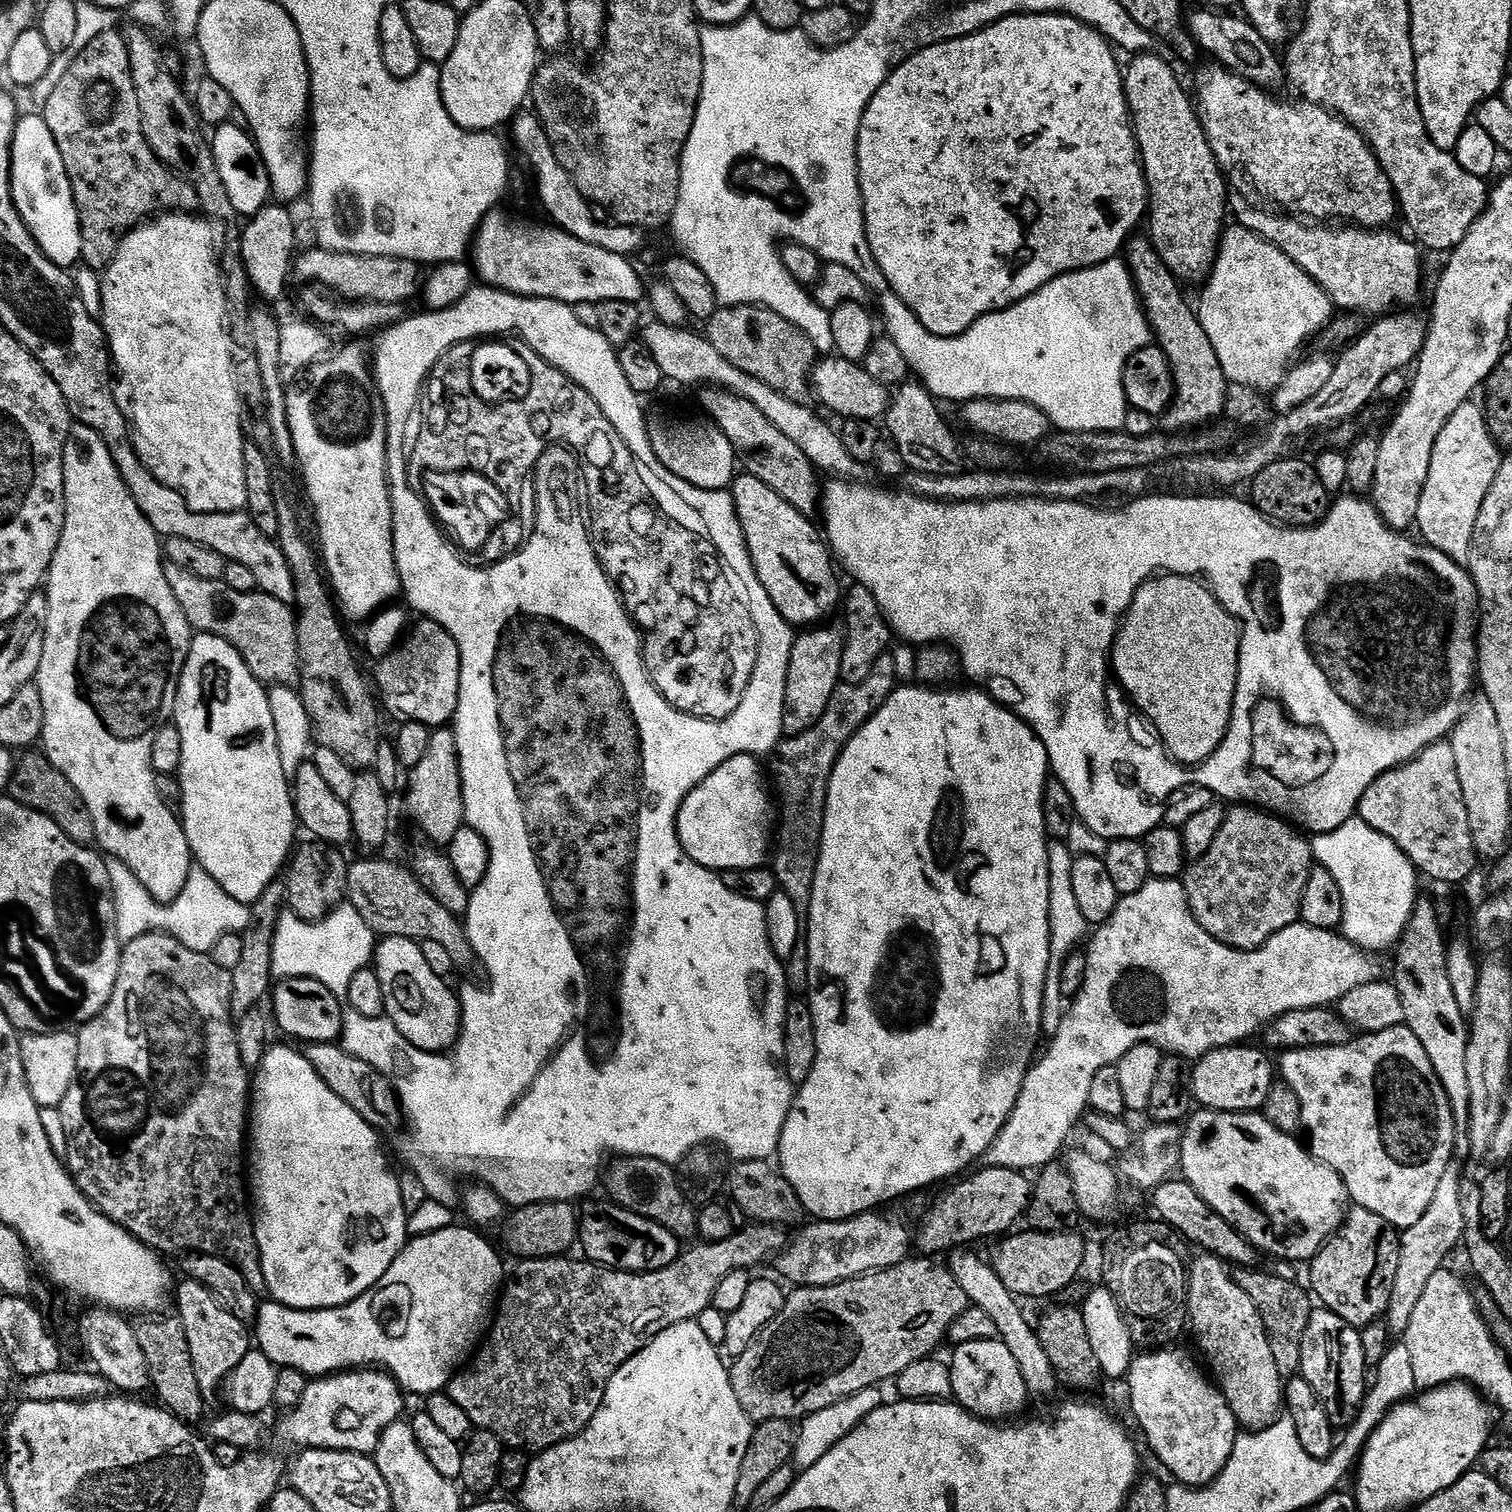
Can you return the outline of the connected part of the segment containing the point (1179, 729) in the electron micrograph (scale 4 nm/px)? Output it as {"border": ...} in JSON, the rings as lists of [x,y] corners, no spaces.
{"border":[[[1157,574],[1151,580],[1147,580],[1134,594],[1132,605],[1125,612],[1120,627],[1116,630],[1116,638],[1112,641],[1110,653],[1110,668],[1114,673],[1114,680],[1128,691],[1127,699],[1131,701],[1135,709],[1145,716],[1160,735],[1159,743],[1165,752],[1178,764],[1185,766],[1199,766],[1208,760],[1218,750],[1218,746],[1226,738],[1228,727],[1232,721],[1232,707],[1236,697],[1238,686],[1238,670],[1240,669],[1240,638],[1242,625],[1235,620],[1230,613],[1220,605],[1219,598],[1212,592],[1207,583],[1191,576],[1178,576],[1175,574]]]}

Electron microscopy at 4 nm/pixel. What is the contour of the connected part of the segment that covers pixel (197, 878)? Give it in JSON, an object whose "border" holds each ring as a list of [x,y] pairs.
{"border":[[[112,860],[110,867],[114,898],[117,902],[122,902],[127,914],[134,921],[144,924],[142,926],[159,928],[167,936],[178,937],[182,946],[190,946],[190,950],[211,954],[214,942],[218,942],[222,934],[243,934],[250,922],[249,905],[230,898],[230,894],[226,894],[226,890],[222,890],[222,886],[218,886],[218,882],[214,882],[214,878],[210,878],[210,874],[206,874],[206,870],[199,866],[193,867],[190,886],[182,894],[178,894],[172,904],[160,904],[155,900],[146,886],[142,886],[142,882],[138,882],[138,878],[134,878],[134,874],[130,874],[130,870],[122,862]]]}

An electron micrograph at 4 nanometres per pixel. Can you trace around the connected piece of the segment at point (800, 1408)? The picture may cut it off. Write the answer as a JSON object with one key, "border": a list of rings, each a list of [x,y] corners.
{"border":[[[918,1256],[916,1260],[915,1258],[909,1258],[899,1263],[898,1266],[887,1268],[885,1271],[868,1272],[864,1276],[834,1286],[822,1286],[821,1288],[797,1287],[792,1292],[789,1291],[780,1313],[760,1331],[756,1336],[756,1341],[741,1356],[737,1356],[731,1361],[730,1375],[734,1386],[734,1394],[738,1398],[742,1410],[746,1410],[746,1414],[756,1424],[770,1422],[771,1420],[799,1422],[805,1420],[810,1414],[818,1414],[818,1410],[826,1410],[826,1406],[834,1406],[834,1402],[842,1402],[842,1398],[850,1398],[850,1394],[858,1394],[858,1390],[874,1388],[883,1385],[883,1380],[891,1381],[895,1379],[896,1375],[910,1366],[911,1362],[927,1359],[932,1353],[935,1353],[932,1351],[942,1340],[945,1341],[951,1324],[970,1305],[968,1295],[958,1284],[952,1272],[949,1272],[947,1267],[944,1267],[941,1263],[940,1265],[936,1263],[938,1262],[933,1259]]]}

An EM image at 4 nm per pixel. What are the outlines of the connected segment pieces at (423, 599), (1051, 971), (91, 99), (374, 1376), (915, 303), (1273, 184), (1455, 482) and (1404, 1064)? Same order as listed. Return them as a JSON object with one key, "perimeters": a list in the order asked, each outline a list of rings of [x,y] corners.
{"perimeters":[[[[473,286],[472,289],[470,289],[468,293],[466,293],[466,295],[462,297],[462,299],[460,299],[454,306],[450,306],[449,308],[443,310],[424,310],[424,313],[422,313],[421,316],[411,316],[412,315],[409,315],[407,318],[401,320],[400,323],[395,324],[393,328],[385,328],[383,332],[379,333],[377,340],[380,341],[378,341],[376,344],[376,360],[374,356],[374,379],[376,382],[376,391],[380,394],[380,401],[384,404],[386,418],[388,419],[388,486],[392,490],[392,533],[394,534],[394,558],[396,559],[398,574],[400,575],[400,586],[402,589],[403,599],[408,599],[409,602],[412,603],[418,611],[420,611],[419,615],[421,617],[441,624],[441,626],[443,626],[443,628],[446,629],[450,635],[452,635],[454,642],[460,651],[460,697],[458,698],[458,710],[456,711],[454,717],[454,731],[456,734],[456,745],[458,746],[458,758],[460,759],[460,773],[462,774],[464,822],[467,827],[478,830],[478,834],[482,834],[482,838],[488,847],[488,869],[486,870],[486,876],[482,878],[480,885],[478,885],[477,888],[471,889],[468,898],[468,911],[466,913],[466,927],[468,929],[470,946],[472,947],[475,959],[477,961],[481,960],[481,962],[484,963],[484,968],[486,971],[488,971],[488,980],[490,983],[492,983],[492,985],[490,985],[488,988],[488,992],[483,992],[482,989],[475,988],[475,986],[472,984],[466,985],[462,990],[459,989],[458,995],[460,998],[460,1018],[462,1021],[460,1036],[456,1039],[453,1047],[439,1054],[435,1052],[427,1052],[426,1050],[422,1050],[418,1046],[411,1044],[410,1041],[407,1040],[407,1038],[404,1037],[400,1031],[398,1031],[398,1029],[396,1029],[394,1022],[385,1018],[384,1016],[379,1016],[378,1018],[362,1018],[362,1014],[358,1014],[357,1012],[353,1012],[351,1010],[345,1011],[344,1013],[344,1034],[342,1037],[343,1048],[350,1054],[354,1054],[354,1058],[362,1058],[362,1062],[370,1062],[370,1066],[374,1066],[374,1070],[381,1072],[381,1074],[390,1081],[390,1083],[396,1088],[396,1095],[400,1098],[400,1107],[403,1115],[406,1117],[407,1123],[408,1120],[410,1123],[412,1123],[413,1136],[408,1140],[408,1152],[410,1155],[416,1156],[414,1171],[416,1171],[418,1174],[418,1178],[422,1178],[422,1186],[426,1186],[426,1194],[428,1195],[429,1199],[424,1202],[422,1206],[418,1208],[418,1210],[409,1215],[408,1233],[411,1237],[415,1238],[417,1236],[425,1236],[428,1233],[436,1233],[438,1230],[446,1229],[453,1225],[454,1220],[452,1220],[452,1212],[446,1205],[444,1205],[450,1203],[452,1200],[452,1172],[465,1172],[465,1174],[468,1176],[477,1176],[475,1178],[477,1181],[489,1184],[493,1190],[500,1193],[505,1205],[515,1206],[516,1208],[525,1208],[528,1204],[541,1204],[547,1200],[571,1200],[573,1202],[579,1201],[579,1196],[586,1195],[587,1192],[595,1186],[595,1184],[599,1185],[601,1183],[602,1173],[605,1171],[606,1161],[609,1159],[608,1152],[613,1152],[611,1155],[616,1158],[621,1156],[658,1158],[662,1162],[666,1162],[667,1164],[671,1164],[673,1166],[676,1166],[678,1163],[680,1163],[680,1160],[683,1159],[685,1152],[688,1152],[691,1148],[698,1147],[700,1144],[719,1145],[720,1148],[727,1152],[729,1157],[736,1162],[742,1160],[771,1161],[773,1157],[779,1153],[782,1126],[786,1126],[786,1114],[790,1114],[790,1110],[792,1109],[792,1098],[794,1095],[793,1082],[790,1077],[788,1077],[787,1070],[784,1069],[784,1019],[786,1018],[786,1006],[788,1005],[790,999],[790,989],[788,987],[786,968],[782,961],[775,956],[774,950],[771,948],[770,938],[767,937],[766,914],[764,913],[765,905],[754,902],[748,898],[742,898],[742,894],[734,894],[734,890],[730,890],[728,887],[726,887],[723,879],[721,879],[721,877],[717,875],[713,869],[703,868],[702,865],[694,863],[686,854],[684,847],[680,845],[680,839],[676,837],[676,816],[680,813],[680,807],[682,806],[682,802],[686,799],[686,797],[688,797],[688,795],[691,794],[691,792],[695,790],[697,786],[699,786],[700,783],[703,782],[714,770],[718,770],[718,766],[722,766],[722,762],[726,762],[735,756],[754,756],[757,758],[764,758],[767,757],[769,753],[775,749],[776,745],[780,743],[782,737],[785,735],[785,730],[782,726],[782,714],[784,713],[784,703],[786,702],[786,678],[788,677],[788,671],[790,670],[790,650],[794,646],[796,636],[794,635],[793,625],[786,623],[786,621],[784,621],[782,618],[782,614],[778,614],[778,606],[774,606],[774,602],[770,602],[770,598],[766,594],[766,586],[762,586],[762,578],[758,578],[758,570],[750,558],[748,543],[742,534],[742,526],[738,522],[738,514],[736,513],[736,507],[732,501],[731,491],[725,490],[723,492],[711,492],[710,490],[702,490],[698,486],[694,486],[690,482],[686,482],[682,478],[678,478],[678,474],[674,474],[670,470],[666,470],[666,466],[660,467],[660,476],[664,476],[664,478],[654,478],[654,482],[656,483],[660,492],[663,493],[663,495],[667,497],[667,499],[671,501],[671,503],[675,505],[675,507],[679,509],[679,511],[683,513],[685,517],[690,518],[693,524],[699,526],[699,528],[705,532],[705,537],[710,538],[710,542],[714,542],[716,553],[720,555],[721,561],[723,561],[723,563],[730,569],[731,579],[738,585],[739,591],[742,593],[743,599],[748,605],[748,613],[752,619],[752,624],[756,628],[756,643],[758,645],[758,651],[756,653],[754,674],[746,686],[746,694],[742,698],[742,702],[738,706],[738,710],[734,710],[734,714],[730,714],[724,720],[700,720],[696,716],[688,716],[684,712],[679,712],[679,710],[675,708],[673,704],[668,703],[668,699],[665,698],[665,696],[663,696],[663,694],[656,689],[656,685],[653,684],[652,677],[648,675],[648,670],[644,666],[641,633],[638,631],[630,615],[629,609],[626,607],[625,601],[622,599],[621,593],[618,591],[617,585],[613,583],[608,573],[604,571],[603,566],[600,564],[600,559],[596,557],[596,547],[594,547],[592,544],[590,528],[586,523],[585,513],[583,516],[583,514],[580,513],[579,506],[576,505],[575,492],[576,487],[579,489],[582,484],[582,469],[576,453],[569,450],[567,447],[549,446],[545,452],[541,454],[541,457],[538,458],[534,469],[534,526],[536,526],[536,529],[533,530],[532,534],[530,532],[530,535],[527,537],[527,539],[525,539],[522,547],[513,553],[512,556],[508,556],[505,558],[505,560],[498,561],[491,566],[472,568],[468,562],[465,562],[464,560],[463,562],[460,561],[450,549],[444,548],[440,552],[440,532],[442,533],[442,528],[441,525],[434,519],[433,513],[430,511],[429,505],[425,501],[425,497],[421,495],[417,489],[416,493],[415,490],[412,489],[411,482],[408,481],[408,476],[410,477],[409,453],[406,451],[406,446],[404,450],[404,443],[406,443],[408,440],[408,423],[411,422],[412,411],[415,410],[416,403],[418,403],[420,400],[420,391],[422,391],[422,393],[425,391],[426,381],[433,375],[436,365],[453,351],[451,348],[454,347],[455,344],[464,344],[467,342],[467,340],[474,340],[473,342],[476,342],[481,338],[504,338],[509,334],[515,333],[517,337],[520,337],[526,341],[530,347],[533,347],[538,355],[540,355],[542,358],[546,358],[546,362],[550,362],[558,370],[565,372],[565,374],[567,374],[570,379],[574,381],[574,383],[576,383],[578,386],[582,386],[582,390],[586,390],[586,394],[590,394],[590,398],[594,398],[594,402],[598,402],[598,406],[602,410],[602,414],[606,414],[606,418],[612,423],[614,430],[618,430],[618,434],[622,437],[622,439],[628,441],[628,449],[631,451],[638,450],[638,446],[651,446],[652,443],[650,442],[650,438],[646,438],[650,420],[649,417],[644,417],[644,408],[642,405],[640,405],[643,404],[642,398],[637,392],[630,390],[630,382],[626,382],[626,374],[622,374],[622,366],[620,365],[620,358],[617,349],[613,348],[610,342],[606,342],[606,338],[600,333],[599,330],[591,328],[590,326],[582,326],[582,322],[578,322],[576,310],[573,305],[563,304],[557,300],[539,300],[538,298],[530,298],[529,296],[515,296],[509,292],[503,292],[500,288]]],[[[1075,822],[1070,826],[1066,843],[1052,842],[1048,846],[1048,869],[1050,870],[1050,966],[1048,967],[1048,980],[1044,983],[1044,1013],[1040,1019],[1043,1035],[1048,1038],[1058,1034],[1058,1026],[1062,1026],[1066,1011],[1066,999],[1059,992],[1059,979],[1063,963],[1066,962],[1068,955],[1081,947],[1082,941],[1090,932],[1089,922],[1082,914],[1074,895],[1074,882],[1070,882],[1070,870],[1072,869],[1074,854],[1077,857],[1103,857],[1108,846],[1109,841],[1104,840],[1098,834],[1094,834],[1094,830],[1090,830],[1090,826],[1079,822]]],[[[119,31],[100,32],[82,48],[71,57],[73,60],[69,62],[68,69],[53,86],[42,115],[46,126],[50,126],[50,134],[54,134],[54,142],[58,142],[58,150],[62,150],[62,162],[66,162],[66,174],[70,178],[82,230],[80,258],[83,267],[103,273],[114,258],[120,239],[137,224],[143,224],[157,214],[192,214],[200,204],[194,186],[164,165],[143,137],[138,94],[131,78],[130,54],[123,35]]],[[[345,1370],[308,1382],[301,1401],[280,1424],[280,1436],[296,1450],[325,1448],[334,1451],[375,1453],[380,1435],[401,1419],[405,1393],[383,1370]]],[[[1007,16],[1005,20],[991,24],[989,28],[983,28],[981,32],[976,32],[972,36],[963,36],[957,40],[941,39],[940,44],[936,43],[932,42],[921,47],[924,48],[921,52],[920,49],[913,51],[908,59],[897,64],[886,78],[884,85],[878,90],[878,94],[874,94],[874,98],[870,102],[870,106],[866,106],[866,114],[862,118],[862,126],[858,134],[858,146],[856,147],[856,161],[858,162],[858,178],[860,179],[860,197],[864,203],[866,238],[870,242],[870,250],[874,254],[882,274],[888,280],[888,285],[892,287],[893,293],[899,300],[906,302],[906,306],[910,306],[912,313],[920,319],[922,326],[926,326],[926,330],[930,334],[957,336],[970,330],[970,326],[974,326],[974,322],[978,322],[983,316],[988,316],[992,312],[1001,312],[1004,308],[1009,308],[1011,304],[1026,299],[1054,278],[1064,276],[1067,272],[1093,268],[1099,264],[1104,264],[1107,260],[1119,257],[1130,237],[1139,229],[1136,227],[1143,220],[1145,223],[1146,217],[1149,215],[1148,179],[1144,176],[1144,162],[1141,159],[1140,146],[1136,140],[1136,129],[1132,127],[1132,114],[1128,111],[1128,98],[1124,93],[1122,64],[1116,61],[1115,54],[1117,55],[1117,53],[1114,51],[1113,45],[1109,44],[1104,39],[1103,34],[1097,32],[1095,28],[1086,26],[1069,16]]],[[[1224,66],[1215,67],[1200,72],[1198,111],[1200,124],[1221,169],[1241,168],[1249,182],[1266,199],[1273,200],[1268,202],[1288,214],[1299,214],[1316,222],[1355,222],[1369,230],[1384,230],[1391,225],[1388,223],[1398,216],[1396,192],[1367,138],[1353,124],[1320,104],[1275,100],[1271,91],[1251,84],[1237,72]]],[[[1476,402],[1458,406],[1458,410],[1450,414],[1450,422],[1442,426],[1442,434],[1438,434],[1438,442],[1434,442],[1434,454],[1430,454],[1430,474],[1426,474],[1426,486],[1422,490],[1422,502],[1418,502],[1418,518],[1415,522],[1415,527],[1420,528],[1419,535],[1423,543],[1442,550],[1442,554],[1454,562],[1467,565],[1474,538],[1474,522],[1478,522],[1478,510],[1482,510],[1482,502],[1490,486],[1494,486],[1501,459],[1502,448],[1490,434],[1485,409],[1481,405],[1479,408]]],[[[1399,1024],[1381,1032],[1357,1035],[1342,1046],[1290,1048],[1281,1056],[1278,1072],[1302,1102],[1302,1128],[1308,1131],[1306,1144],[1312,1155],[1342,1178],[1355,1207],[1370,1210],[1375,1219],[1385,1220],[1397,1230],[1415,1226],[1430,1207],[1442,1174],[1453,1167],[1456,1150],[1456,1123],[1446,1090],[1438,1082],[1422,1042]]]]}

